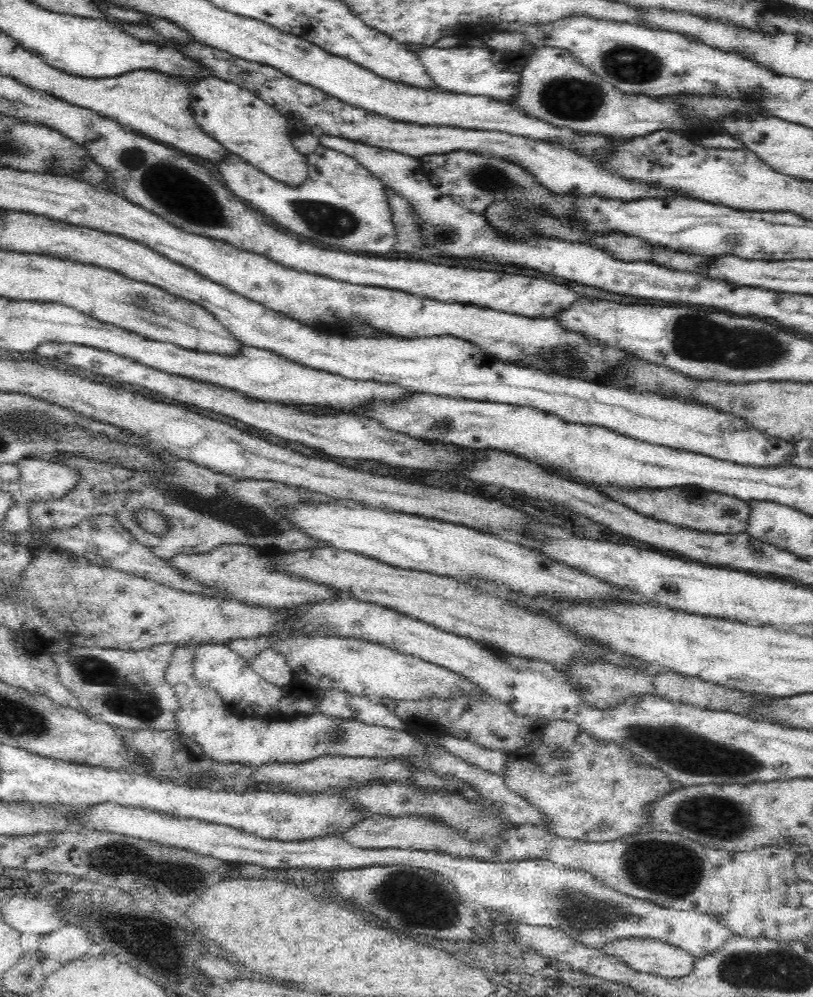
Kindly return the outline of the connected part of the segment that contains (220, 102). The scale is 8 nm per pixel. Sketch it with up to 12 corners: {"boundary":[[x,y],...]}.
{"boundary":[[233,82],[195,88],[194,120],[278,182],[306,180],[289,121]]}

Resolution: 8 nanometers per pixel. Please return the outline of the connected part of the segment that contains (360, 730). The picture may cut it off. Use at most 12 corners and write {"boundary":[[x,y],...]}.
{"boundary":[[190,646],[164,679],[177,730],[218,763],[422,754],[406,731],[307,712],[239,717],[192,675]]}

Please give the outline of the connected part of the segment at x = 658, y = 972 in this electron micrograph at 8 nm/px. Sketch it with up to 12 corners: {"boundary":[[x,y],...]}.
{"boundary":[[651,938],[614,940],[600,951],[633,971],[690,974],[685,950]]}

